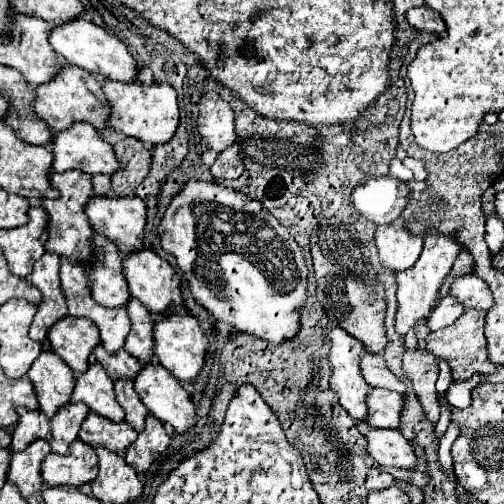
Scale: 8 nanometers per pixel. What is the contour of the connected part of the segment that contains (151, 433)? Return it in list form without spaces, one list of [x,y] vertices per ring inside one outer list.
[[[147,415],[145,429],[139,433],[139,437],[125,449],[125,461],[137,471],[145,473],[151,463],[165,453],[169,447],[169,435],[159,419],[153,415]]]

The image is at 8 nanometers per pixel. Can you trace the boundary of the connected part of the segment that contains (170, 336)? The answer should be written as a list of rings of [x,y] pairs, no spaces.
[[[179,313],[159,315],[159,321],[153,327],[153,341],[155,341],[155,345],[153,345],[155,357],[179,381],[189,381],[191,383],[197,377],[197,373],[199,373],[199,369],[203,365],[203,355],[207,353],[209,341],[203,335],[197,319],[191,313],[187,313],[187,315],[179,315]]]

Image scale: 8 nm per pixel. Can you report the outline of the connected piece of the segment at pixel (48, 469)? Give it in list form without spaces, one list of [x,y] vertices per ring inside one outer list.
[[[75,439],[69,445],[67,455],[49,453],[41,463],[41,475],[47,485],[81,485],[97,477],[95,449]]]

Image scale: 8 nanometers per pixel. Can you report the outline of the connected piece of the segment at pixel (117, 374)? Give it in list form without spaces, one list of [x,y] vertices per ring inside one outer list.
[[[99,343],[93,353],[97,355],[99,363],[103,365],[103,369],[111,379],[133,379],[133,375],[137,375],[137,371],[141,369],[139,361],[123,349],[117,353],[107,353],[105,347],[101,347]]]

